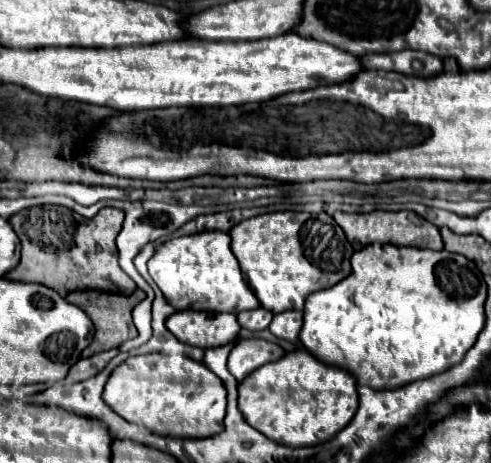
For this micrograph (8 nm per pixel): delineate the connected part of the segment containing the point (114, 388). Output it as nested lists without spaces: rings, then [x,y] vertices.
[[[142,354],[124,360],[108,378],[104,402],[122,418],[144,426],[150,432],[176,438],[206,438],[222,432],[222,420],[226,416],[226,388],[224,382],[212,374],[202,362],[196,362],[182,354]]]

